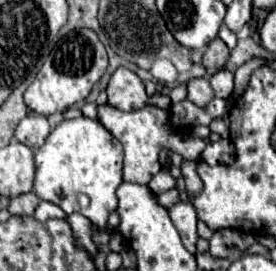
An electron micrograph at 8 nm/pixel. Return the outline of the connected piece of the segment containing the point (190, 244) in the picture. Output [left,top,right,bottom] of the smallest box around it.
[169,201,199,253]

